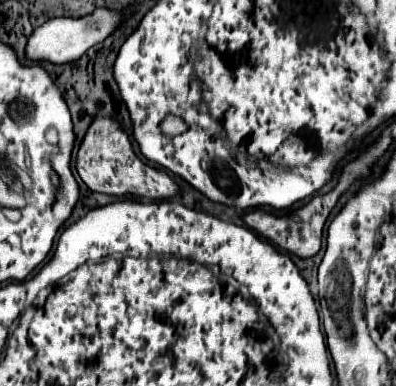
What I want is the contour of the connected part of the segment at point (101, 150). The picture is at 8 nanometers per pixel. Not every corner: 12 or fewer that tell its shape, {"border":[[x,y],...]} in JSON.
{"border":[[97,118],[77,152],[93,192],[159,200],[177,184],[135,156],[115,120]]}

